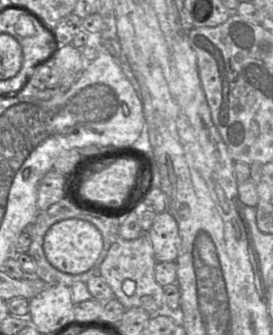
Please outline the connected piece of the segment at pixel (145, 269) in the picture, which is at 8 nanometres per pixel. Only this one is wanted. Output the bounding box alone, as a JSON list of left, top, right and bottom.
[97,236,166,312]

